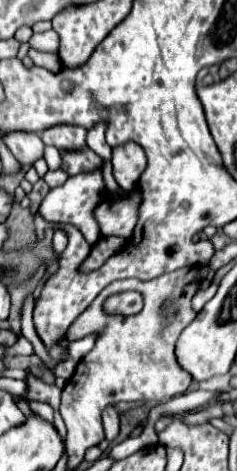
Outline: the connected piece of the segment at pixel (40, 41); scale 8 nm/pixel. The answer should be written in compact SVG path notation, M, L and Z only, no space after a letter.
M49 30L49 32L43 32L43 34L33 34L29 44L31 44L31 48L41 50L41 52L57 52L59 36L57 36L55 30Z

